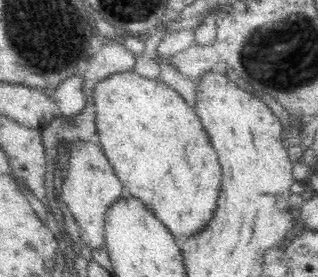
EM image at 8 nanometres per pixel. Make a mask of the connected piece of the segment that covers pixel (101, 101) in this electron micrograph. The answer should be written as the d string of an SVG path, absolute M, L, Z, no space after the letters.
M150 68L122 71L100 79L94 87L92 100L96 110L96 140L126 193L146 203L146 207L152 209L158 219L162 219L170 233L182 241L184 237L200 233L216 211L222 169L203 123L198 119L198 114L194 113L195 109L190 109L190 105L186 105L187 101L162 82Z

